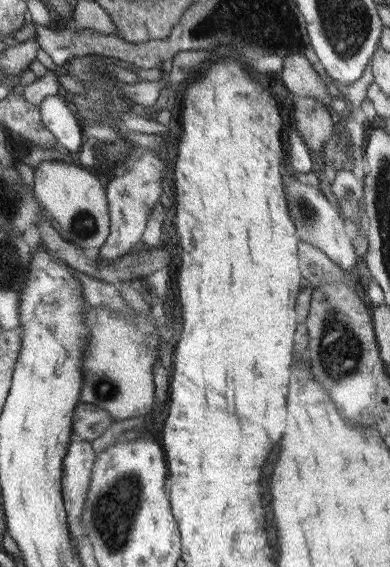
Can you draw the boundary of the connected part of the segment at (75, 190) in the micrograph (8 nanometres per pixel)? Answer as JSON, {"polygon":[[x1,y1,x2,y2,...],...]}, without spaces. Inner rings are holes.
{"polygon":[[49,159,31,169,34,194,40,204,59,223,60,236,86,252,96,252,110,236,110,212,106,189,95,175,78,164]]}

